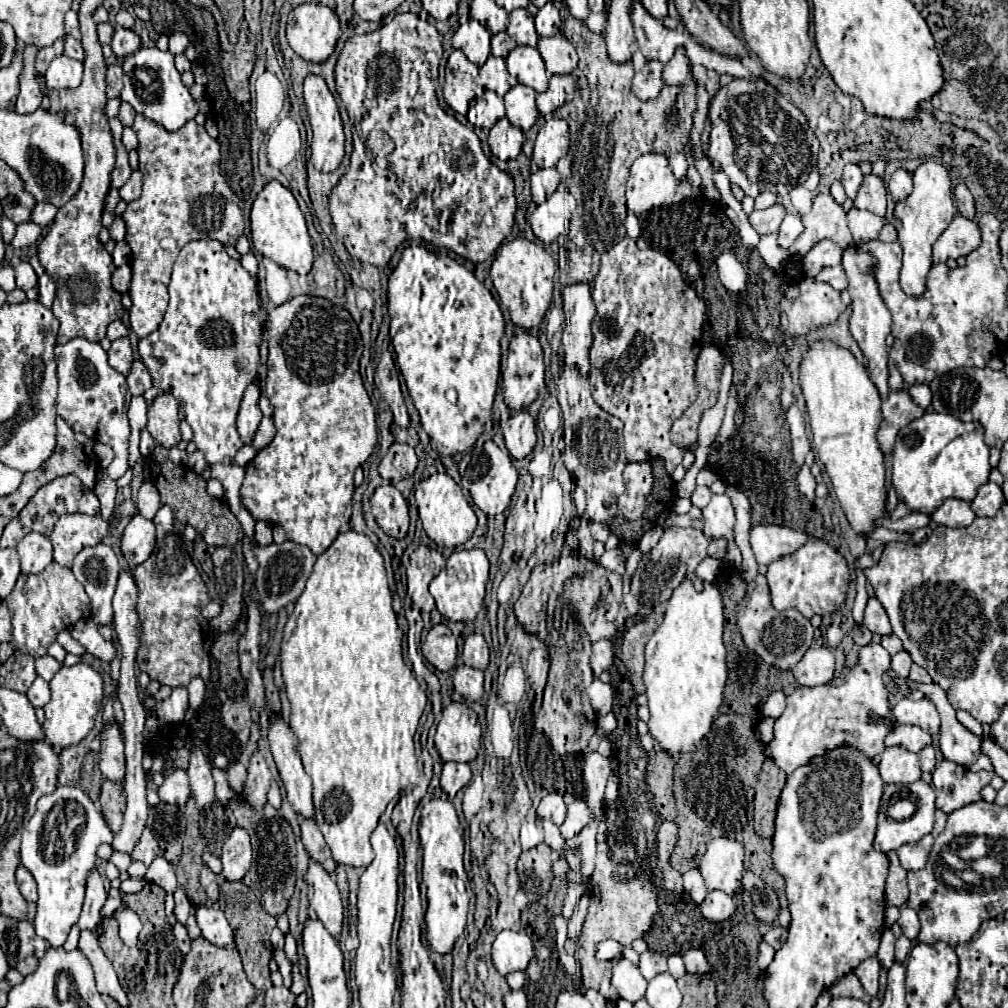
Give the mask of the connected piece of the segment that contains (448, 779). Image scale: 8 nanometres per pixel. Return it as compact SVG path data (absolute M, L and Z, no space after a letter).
M445 762L443 774L441 774L441 788L443 792L453 800L455 794L471 780L471 768L469 764L459 762Z

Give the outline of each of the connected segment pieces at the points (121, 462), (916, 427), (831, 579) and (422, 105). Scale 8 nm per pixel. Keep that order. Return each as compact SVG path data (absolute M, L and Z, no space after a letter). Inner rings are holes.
M73 338L67 344L55 346L59 396L57 414L75 430L85 436L95 436L99 442L109 444L115 450L113 462L107 466L107 476L117 480L127 470L127 448L129 448L129 420L125 392L125 376L107 364L107 352L85 338Z
M931 412L913 420L897 434L893 448L893 488L897 498L903 500L913 512L933 514L947 498L961 498L971 502L977 496L979 486L989 480L989 472L989 446L983 442L983 428L977 422L961 422L953 416Z
M811 536L811 544L805 544L797 552L769 564L767 582L771 588L773 606L777 610L797 608L807 618L811 618L813 614L831 616L847 596L849 568L841 552L831 548L827 542Z
M411 12L397 14L375 32L351 36L339 54L335 88L365 148L353 150L349 170L331 194L329 210L337 236L343 238L347 252L361 262L385 268L409 234L409 238L421 238L435 246L449 248L461 258L477 264L493 256L511 234L517 210L513 178L483 154L481 140L471 126L463 126L439 106L436 86L442 55L442 36L437 28ZM379 134L393 142L389 154L387 150L381 152L379 148L371 148L371 138Z

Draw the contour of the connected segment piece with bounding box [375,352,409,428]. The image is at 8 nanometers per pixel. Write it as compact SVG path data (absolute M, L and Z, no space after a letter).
M383 352L381 360L379 360L377 370L375 370L375 384L377 384L383 400L389 404L389 408L395 416L395 422L401 428L407 428L409 426L409 414L407 414L407 408L403 402L403 394L399 388L399 372L395 368L391 352Z

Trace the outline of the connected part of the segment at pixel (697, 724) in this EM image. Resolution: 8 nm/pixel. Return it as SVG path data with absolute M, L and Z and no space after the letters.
M687 576L673 590L667 600L665 614L661 626L649 638L645 646L645 686L649 698L649 734L659 740L661 748L673 756L683 752L691 752L697 744L707 736L713 724L713 716L719 714L719 706L723 702L723 688L727 680L727 664L725 664L725 646L723 646L723 598L715 584L705 582L703 590L693 586L693 578Z

